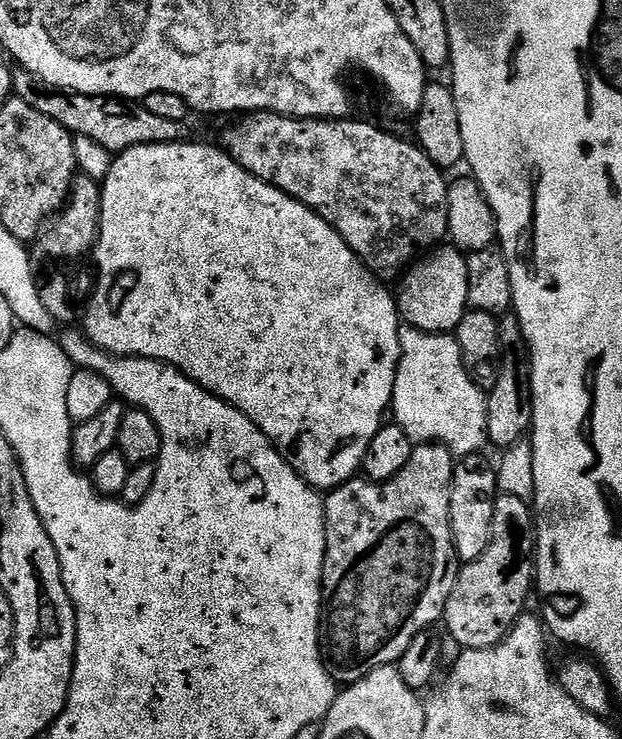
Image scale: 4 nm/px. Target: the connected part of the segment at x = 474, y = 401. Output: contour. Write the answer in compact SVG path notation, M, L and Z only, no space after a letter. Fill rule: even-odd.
M401 327L400 365L390 412L416 446L444 444L459 458L480 452L488 444L488 398L464 365L462 350L452 334Z

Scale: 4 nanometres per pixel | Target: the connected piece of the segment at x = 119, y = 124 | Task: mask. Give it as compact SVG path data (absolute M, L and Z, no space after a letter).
M23 70L13 75L12 91L19 99L34 106L34 110L46 114L46 118L54 118L54 122L62 125L67 132L90 138L100 146L106 146L106 150L110 153L119 154L128 148L137 148L143 144L161 143L162 121L156 115L150 114L150 110L146 110L143 103L107 96L87 96L77 92L65 92Z

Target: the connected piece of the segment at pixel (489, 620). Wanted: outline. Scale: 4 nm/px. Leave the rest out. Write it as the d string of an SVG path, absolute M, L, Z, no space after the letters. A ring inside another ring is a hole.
M497 495L490 546L482 558L461 567L442 617L443 627L448 627L447 635L457 640L461 649L493 648L525 615L524 603L534 592L535 550L534 512L529 501Z

